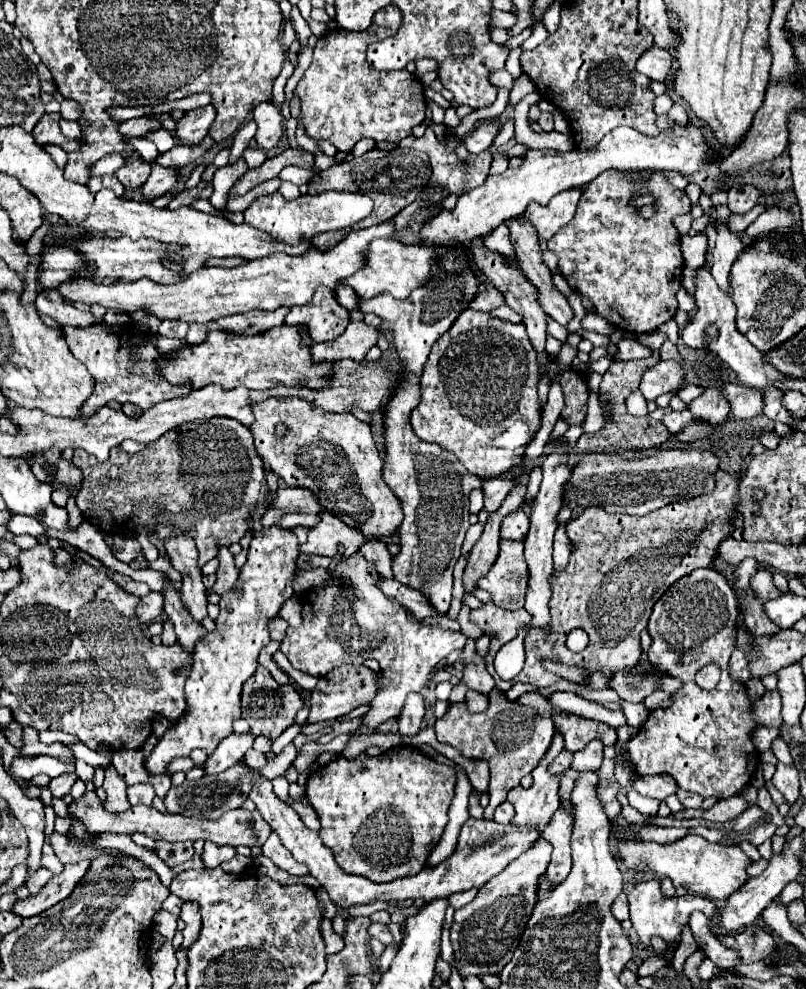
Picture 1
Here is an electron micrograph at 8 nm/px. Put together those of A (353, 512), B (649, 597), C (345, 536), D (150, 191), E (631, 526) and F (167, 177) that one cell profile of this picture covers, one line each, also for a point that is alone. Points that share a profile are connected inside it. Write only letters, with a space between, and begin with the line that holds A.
A
B E
C
D F

